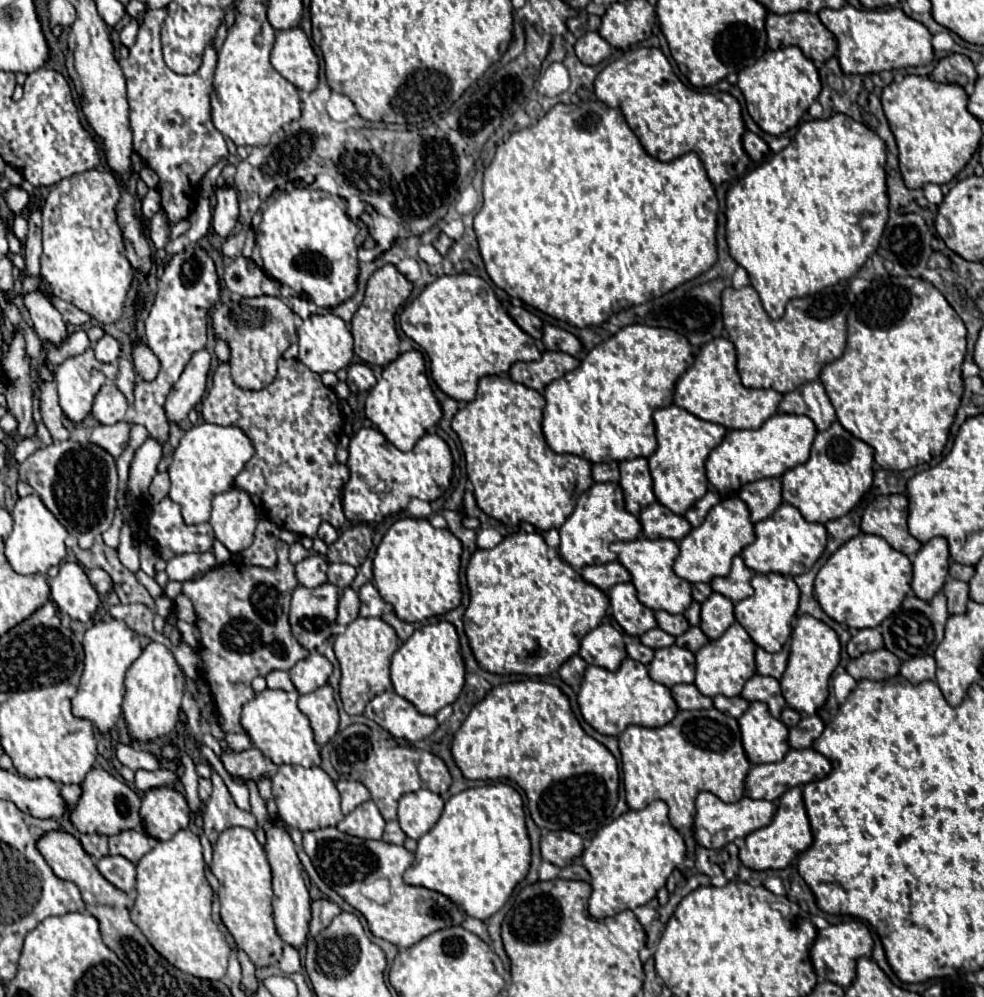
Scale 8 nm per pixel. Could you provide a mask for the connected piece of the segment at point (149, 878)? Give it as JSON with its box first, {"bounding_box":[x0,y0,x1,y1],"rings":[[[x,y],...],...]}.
{"bounding_box":[131,829,231,981],"rings":[[[191,829],[179,831],[169,841],[159,841],[137,863],[137,899],[131,919],[155,951],[169,959],[177,969],[199,979],[217,981],[227,973],[231,949],[211,917],[213,889],[205,879],[203,869],[203,847]]]}

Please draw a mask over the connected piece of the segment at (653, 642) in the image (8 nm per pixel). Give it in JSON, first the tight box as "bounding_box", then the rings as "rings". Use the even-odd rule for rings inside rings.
{"bounding_box":[641,627,675,649],"rings":[[[655,627],[641,637],[641,643],[645,643],[647,647],[653,647],[653,649],[661,649],[661,647],[671,647],[675,643],[675,637],[661,631],[659,627]]]}

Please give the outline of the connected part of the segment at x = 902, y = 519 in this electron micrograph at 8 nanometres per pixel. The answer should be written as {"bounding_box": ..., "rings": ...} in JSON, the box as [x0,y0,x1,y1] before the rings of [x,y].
{"bounding_box":[861,495,921,557],"rings":[[[879,495],[863,511],[861,531],[883,537],[893,549],[913,557],[921,543],[907,531],[909,499],[905,495]]]}

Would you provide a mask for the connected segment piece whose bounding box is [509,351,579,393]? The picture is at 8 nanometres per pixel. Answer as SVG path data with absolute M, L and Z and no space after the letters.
M545 351L541 361L517 361L509 375L513 381L523 383L525 387L531 387L539 393L545 391L545 387L555 381L561 379L565 373L573 371L579 365L579 361L567 353L561 351Z

